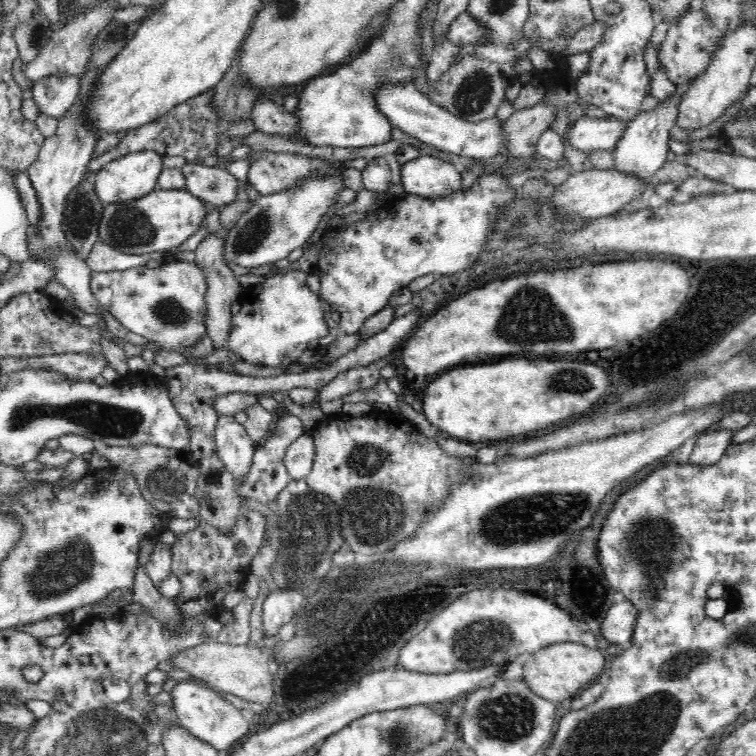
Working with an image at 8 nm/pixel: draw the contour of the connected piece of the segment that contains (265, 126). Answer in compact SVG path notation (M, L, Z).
M262 94L259 97L261 99L256 100L251 114L255 130L292 138L292 134L296 134L300 128L300 119L288 112L284 105L280 106L268 98L262 98Z

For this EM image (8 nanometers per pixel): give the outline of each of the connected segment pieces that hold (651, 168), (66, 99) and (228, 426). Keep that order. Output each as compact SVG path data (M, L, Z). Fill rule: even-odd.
M692 81L686 85L677 87L677 91L665 101L659 101L658 105L650 111L640 111L634 120L631 120L622 134L621 140L613 150L615 156L614 166L620 173L638 177L638 179L648 179L656 174L666 160L666 155L670 151L669 142L671 140L670 130L676 124L678 118L678 104L684 96L684 92Z
M71 74L47 76L34 82L33 99L42 113L61 119L77 102L80 85L80 76Z
M219 416L215 426L215 448L224 463L225 469L236 481L246 478L256 445L247 433L245 426L238 424L234 416Z

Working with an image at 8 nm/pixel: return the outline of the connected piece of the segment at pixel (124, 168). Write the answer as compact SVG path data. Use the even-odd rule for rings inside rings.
M142 151L126 154L100 168L93 177L95 191L104 204L126 202L142 198L144 195L157 188L156 181L162 172L162 156L154 151Z

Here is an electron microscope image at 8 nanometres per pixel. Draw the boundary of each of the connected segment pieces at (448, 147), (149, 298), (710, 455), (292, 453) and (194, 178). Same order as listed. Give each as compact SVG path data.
M414 82L384 84L374 92L374 95L376 95L378 109L386 115L393 126L398 126L404 133L422 143L432 145L439 151L452 152L452 154L476 160L506 153L507 136L502 129L503 122L496 116L476 122L466 122L454 116L449 110L433 103L428 96L418 90L418 85Z
M175 259L157 268L144 265L123 271L92 271L90 288L99 306L112 313L127 331L158 343L160 349L182 354L185 348L193 347L205 338L207 282L204 271L195 260L185 262Z
M712 430L700 434L689 457L692 464L710 466L721 459L730 445L733 433L727 430Z
M306 430L285 452L283 461L289 472L289 478L296 481L305 479L312 470L314 457L315 444L310 431Z
M188 162L180 169L186 177L186 190L201 198L209 206L221 210L237 199L238 179L226 169Z

